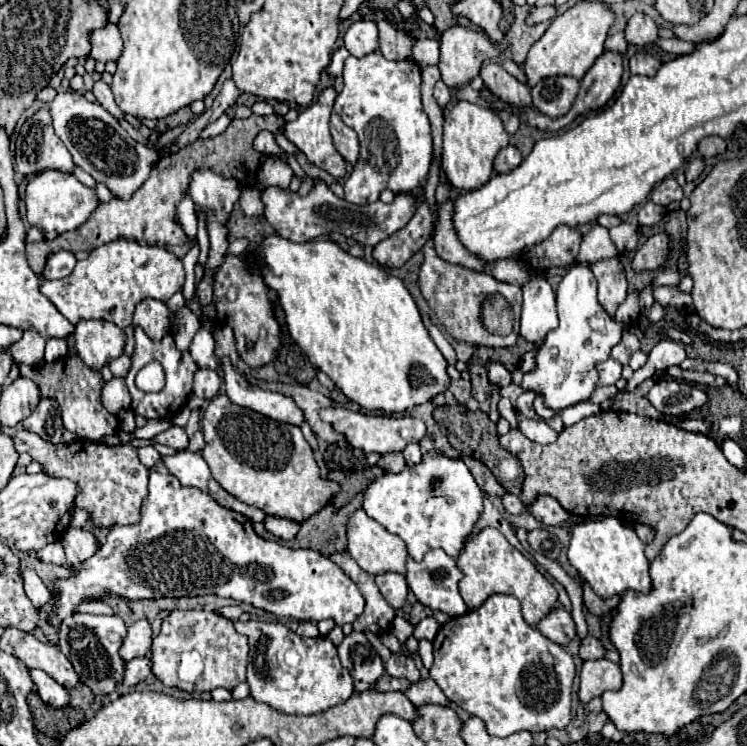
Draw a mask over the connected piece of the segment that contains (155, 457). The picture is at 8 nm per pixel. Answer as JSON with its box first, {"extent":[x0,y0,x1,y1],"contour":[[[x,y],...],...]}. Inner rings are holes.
{"extent":[138,446,160,468],"contour":[[[146,446],[146,448],[138,448],[138,458],[146,468],[152,468],[160,460],[160,454],[152,446]]]}

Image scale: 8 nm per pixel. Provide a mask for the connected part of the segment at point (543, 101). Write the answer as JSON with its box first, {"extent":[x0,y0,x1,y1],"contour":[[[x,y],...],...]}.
{"extent":[528,76,580,118],"contour":[[[572,76],[544,78],[534,86],[528,86],[532,94],[532,104],[550,118],[564,116],[578,96],[580,82]]]}

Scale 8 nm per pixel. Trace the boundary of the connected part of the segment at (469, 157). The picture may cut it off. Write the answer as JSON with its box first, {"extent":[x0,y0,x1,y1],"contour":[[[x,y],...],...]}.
{"extent":[442,102,508,190],"contour":[[[456,102],[444,114],[444,152],[442,170],[452,186],[462,190],[476,190],[492,178],[492,162],[498,150],[508,146],[508,134],[500,116],[484,106],[470,102]]]}

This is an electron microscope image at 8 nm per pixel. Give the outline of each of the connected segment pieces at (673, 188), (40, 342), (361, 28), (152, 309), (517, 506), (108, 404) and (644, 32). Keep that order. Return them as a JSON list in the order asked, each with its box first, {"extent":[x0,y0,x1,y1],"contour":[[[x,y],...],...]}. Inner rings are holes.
[{"extent":[650,178,684,206],"contour":[[[664,178],[650,194],[650,200],[658,206],[668,206],[672,200],[682,200],[684,192],[674,178]]]},{"extent":[6,330,46,366],"contour":[[[26,330],[22,340],[18,340],[14,346],[6,350],[14,358],[14,362],[24,362],[28,366],[40,366],[44,358],[44,346],[46,346],[46,338],[40,332]]]},{"extent":[344,22,378,56],"contour":[[[354,22],[348,32],[344,34],[344,46],[352,56],[366,56],[378,50],[378,28],[374,22]]]},{"extent":[134,298,172,342],"contour":[[[152,298],[140,302],[134,312],[134,326],[140,326],[154,342],[160,342],[166,334],[170,334],[172,320],[172,312],[166,308],[166,304],[154,302]]]},{"extent":[502,494,528,516],"contour":[[[504,494],[502,496],[502,504],[504,504],[506,512],[514,514],[514,516],[522,516],[522,514],[528,512],[526,506],[524,506],[524,502],[518,496],[514,496],[514,494]]]},{"extent":[102,378,130,414],"contour":[[[112,378],[102,388],[102,406],[110,414],[118,414],[130,406],[130,394],[126,390],[126,384],[122,378]]]},{"extent":[624,14,660,46],"contour":[[[634,14],[628,20],[628,26],[626,26],[624,34],[626,34],[626,42],[634,44],[634,46],[654,44],[660,38],[654,20],[650,16],[646,16],[646,14]]]}]

